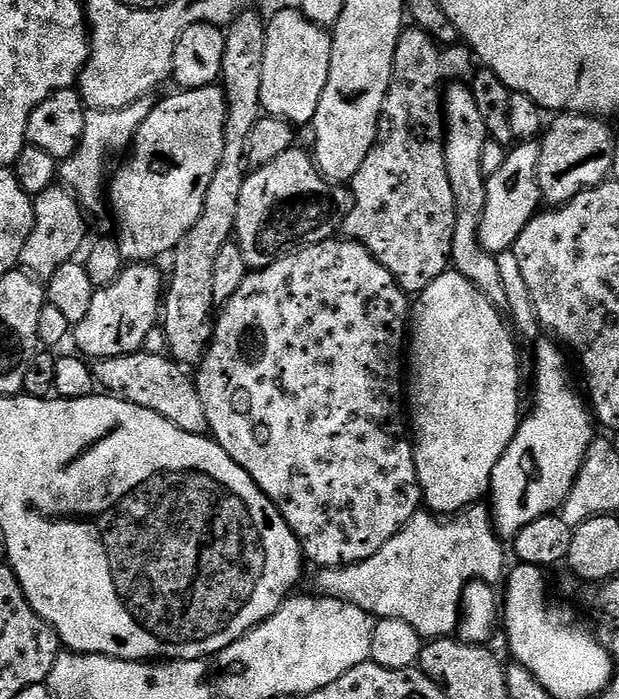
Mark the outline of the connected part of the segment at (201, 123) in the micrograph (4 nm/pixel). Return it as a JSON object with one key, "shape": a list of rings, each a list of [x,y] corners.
{"shape":[[[211,84],[205,88],[189,88],[187,90],[173,91],[173,96],[168,96],[165,100],[155,101],[152,104],[150,114],[146,114],[146,122],[142,122],[142,126],[138,126],[136,135],[132,137],[130,145],[130,153],[132,157],[124,164],[124,169],[116,176],[116,181],[111,181],[110,192],[112,188],[112,208],[116,211],[116,228],[120,231],[118,235],[118,243],[120,245],[120,253],[128,262],[152,262],[157,258],[155,256],[164,256],[171,253],[178,246],[178,242],[182,242],[182,238],[190,230],[190,226],[194,226],[194,222],[198,222],[198,218],[204,209],[206,202],[206,190],[210,190],[210,182],[214,178],[214,170],[218,170],[218,162],[222,158],[222,150],[224,149],[224,135],[226,134],[226,122],[228,121],[228,103],[224,97],[223,87]]]}

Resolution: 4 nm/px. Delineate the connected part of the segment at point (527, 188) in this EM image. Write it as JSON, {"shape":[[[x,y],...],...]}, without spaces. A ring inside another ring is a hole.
{"shape":[[[525,140],[517,143],[509,151],[506,162],[502,162],[502,167],[498,169],[498,174],[487,177],[486,194],[488,197],[484,207],[484,217],[480,223],[480,241],[487,252],[501,254],[500,252],[506,251],[507,248],[509,251],[522,234],[522,230],[526,230],[533,216],[541,211],[539,161],[539,143],[536,140]]]}

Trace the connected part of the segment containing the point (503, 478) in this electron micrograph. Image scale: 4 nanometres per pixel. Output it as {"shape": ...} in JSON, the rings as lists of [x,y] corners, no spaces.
{"shape":[[[544,338],[536,348],[536,401],[532,404],[532,413],[519,421],[512,434],[512,440],[501,451],[500,459],[494,466],[492,487],[490,489],[490,511],[501,537],[515,538],[522,526],[530,526],[534,518],[555,513],[570,494],[574,482],[584,467],[584,459],[592,447],[594,416],[586,403],[585,397],[572,389],[572,380],[568,377],[568,364],[564,361],[565,349],[555,339]]]}

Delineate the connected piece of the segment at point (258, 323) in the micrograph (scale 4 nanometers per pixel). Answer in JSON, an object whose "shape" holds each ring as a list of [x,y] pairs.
{"shape":[[[333,238],[323,240],[317,244],[305,244],[289,251],[287,254],[281,255],[279,258],[273,259],[265,268],[249,271],[248,277],[240,284],[235,285],[232,295],[228,298],[228,303],[219,309],[218,315],[215,317],[212,342],[208,345],[208,351],[204,353],[204,359],[200,361],[194,372],[196,389],[202,398],[202,406],[206,409],[208,431],[214,437],[216,443],[222,446],[222,450],[226,450],[226,454],[230,454],[230,458],[234,458],[234,462],[238,462],[238,466],[242,466],[242,470],[246,470],[246,474],[250,474],[250,478],[254,478],[254,482],[262,490],[262,494],[266,494],[266,498],[270,498],[270,502],[274,502],[274,506],[278,506],[282,518],[286,518],[290,530],[298,538],[300,550],[304,553],[305,561],[309,565],[316,564],[317,569],[345,568],[378,554],[378,550],[382,550],[382,546],[386,546],[386,542],[390,542],[390,538],[394,538],[394,534],[401,532],[406,526],[406,522],[410,522],[410,518],[414,518],[414,514],[421,511],[420,483],[416,481],[416,450],[413,437],[410,435],[409,425],[406,423],[406,337],[409,332],[409,293],[400,289],[394,274],[390,274],[390,270],[386,270],[386,266],[382,266],[382,262],[378,262],[378,258],[374,258],[374,254],[370,254],[370,250],[366,250],[366,246],[362,246],[357,240],[347,238]]]}

